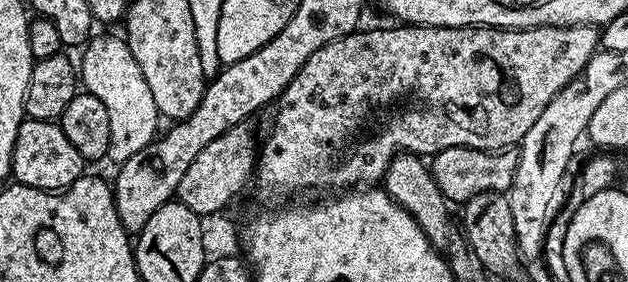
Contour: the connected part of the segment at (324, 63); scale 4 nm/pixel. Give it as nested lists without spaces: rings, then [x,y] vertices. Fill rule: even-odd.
[[[393,24],[390,30],[364,30],[358,29],[352,34],[343,36],[339,40],[335,40],[331,44],[327,44],[323,48],[319,48],[319,52],[315,52],[315,56],[311,56],[311,60],[307,60],[307,64],[303,64],[303,68],[299,68],[299,72],[291,80],[291,84],[287,84],[287,88],[282,92],[281,97],[275,103],[277,115],[273,118],[273,127],[269,130],[269,135],[265,138],[265,143],[260,143],[259,153],[257,156],[257,165],[255,167],[255,184],[257,180],[257,194],[265,202],[281,202],[284,198],[289,198],[292,194],[301,194],[304,190],[329,190],[325,192],[345,192],[350,188],[360,187],[362,184],[377,184],[384,179],[385,169],[389,167],[389,161],[393,159],[394,154],[404,152],[407,154],[416,154],[418,156],[432,156],[439,153],[443,148],[455,148],[462,146],[463,148],[471,148],[472,150],[507,150],[516,147],[523,140],[523,136],[527,136],[527,132],[531,128],[531,124],[535,124],[535,120],[539,120],[543,108],[547,108],[547,104],[551,104],[551,100],[555,100],[555,96],[567,84],[571,84],[571,80],[575,80],[575,76],[579,76],[579,72],[583,72],[583,68],[587,64],[587,60],[591,60],[591,56],[596,54],[599,49],[599,30],[595,26],[536,26],[530,30],[498,30],[495,26],[410,26],[408,24]]]

